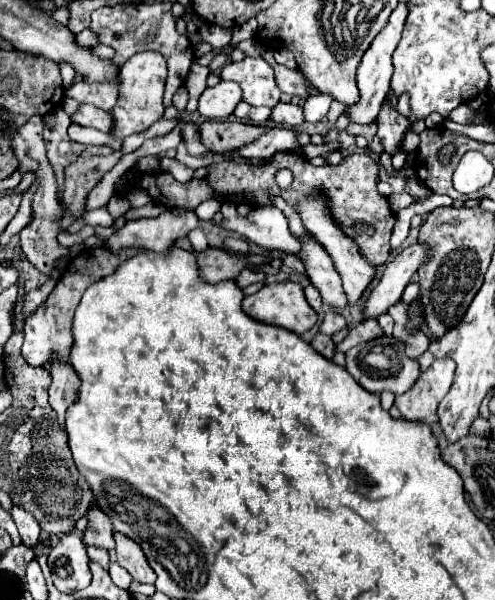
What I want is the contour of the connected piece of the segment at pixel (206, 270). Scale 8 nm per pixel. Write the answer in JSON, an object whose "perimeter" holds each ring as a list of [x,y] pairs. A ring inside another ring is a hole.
{"perimeter":[[[179,237],[177,247],[195,253],[199,277],[207,283],[219,283],[219,281],[225,281],[225,279],[235,279],[241,273],[241,269],[247,265],[245,257],[229,255],[225,249],[207,247],[205,251],[197,253],[197,251],[193,251],[189,237]]]}

